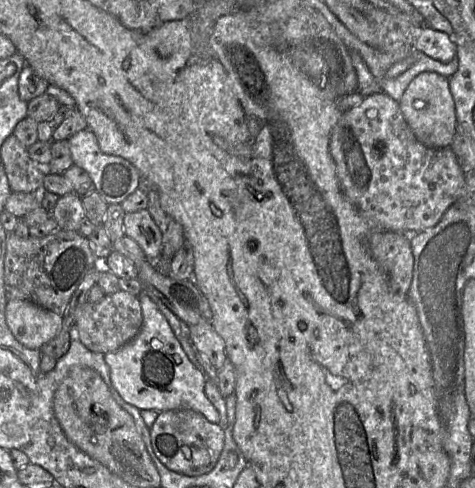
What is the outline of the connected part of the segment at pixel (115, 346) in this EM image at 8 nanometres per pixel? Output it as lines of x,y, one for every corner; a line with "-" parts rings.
119,290
105,295
96,303
84,302
75,314
75,326
83,345
92,352
106,354
114,352
131,342
139,333
143,322
138,297

